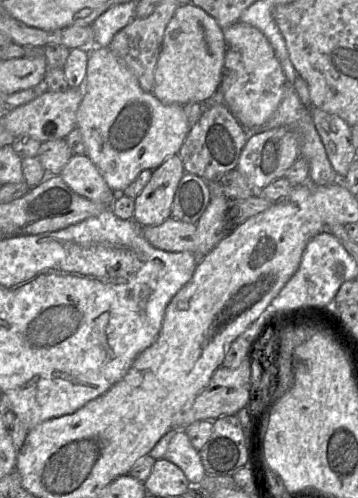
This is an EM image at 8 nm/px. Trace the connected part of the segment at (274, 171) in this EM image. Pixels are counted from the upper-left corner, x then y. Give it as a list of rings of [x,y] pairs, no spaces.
[[[284,127],[272,128],[260,133],[249,134],[236,169],[258,192],[274,180],[284,177],[286,171],[300,156],[298,135]]]

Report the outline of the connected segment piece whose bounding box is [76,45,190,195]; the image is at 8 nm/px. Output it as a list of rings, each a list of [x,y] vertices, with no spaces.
[[[97,47],[88,51],[87,74],[82,88],[83,98],[76,112],[76,127],[80,130],[86,155],[114,193],[122,193],[144,169],[154,170],[167,158],[177,155],[190,130],[183,105],[163,104],[153,93],[141,89],[135,75],[110,51]]]

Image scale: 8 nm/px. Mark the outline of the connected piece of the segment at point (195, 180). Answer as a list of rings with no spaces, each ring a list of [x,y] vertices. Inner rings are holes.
[[[185,172],[174,194],[171,216],[179,221],[197,224],[210,198],[211,191],[207,181]]]

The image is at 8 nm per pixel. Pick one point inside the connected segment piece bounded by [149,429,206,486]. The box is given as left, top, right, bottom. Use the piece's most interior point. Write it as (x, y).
(175, 446)

